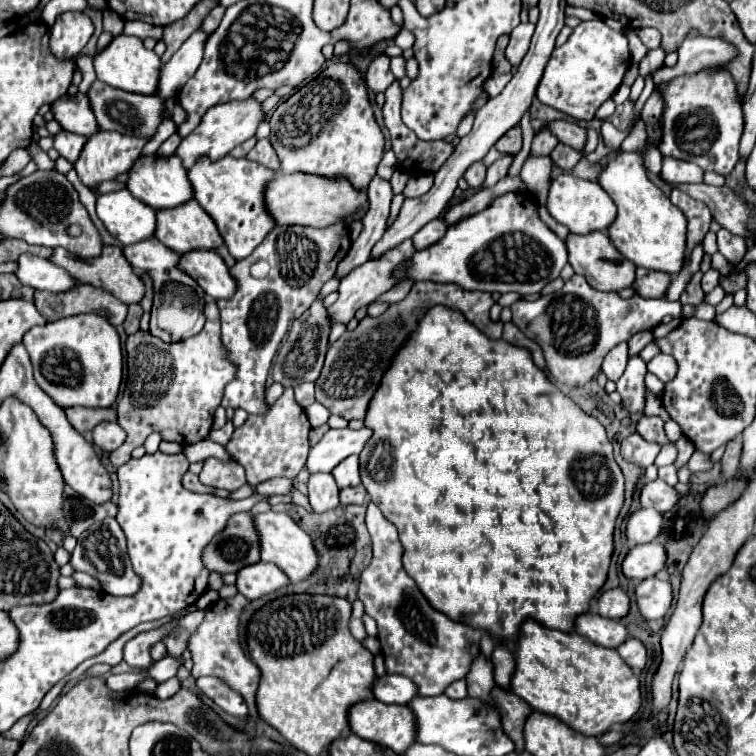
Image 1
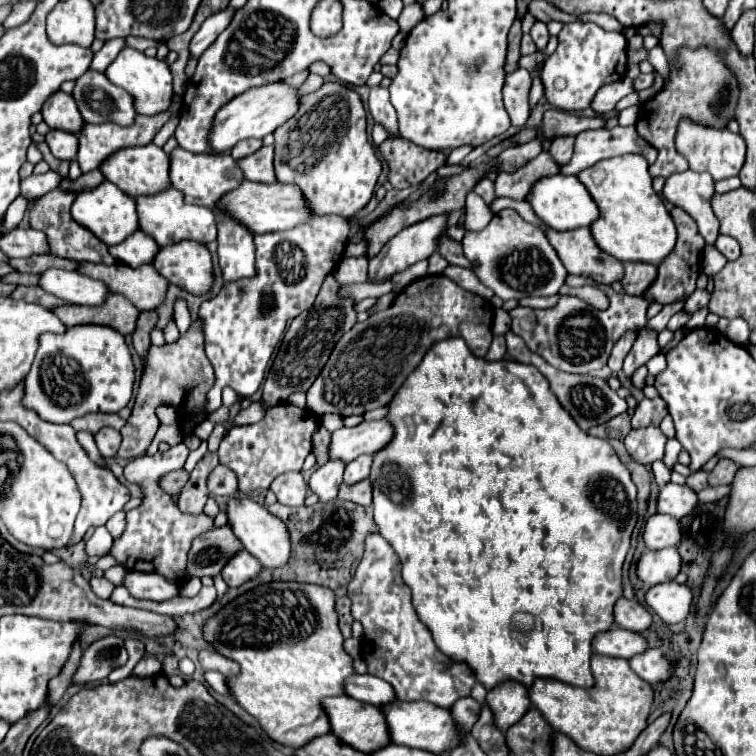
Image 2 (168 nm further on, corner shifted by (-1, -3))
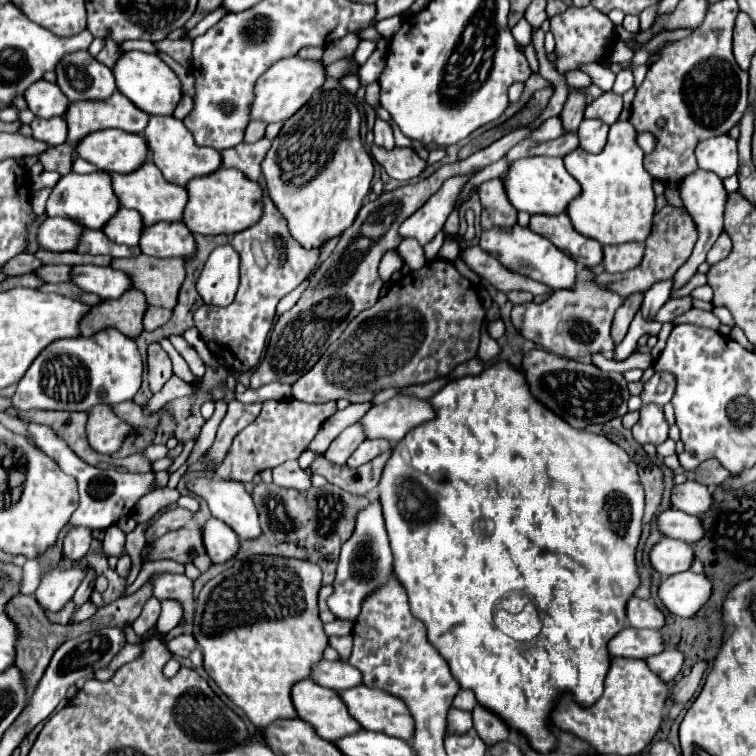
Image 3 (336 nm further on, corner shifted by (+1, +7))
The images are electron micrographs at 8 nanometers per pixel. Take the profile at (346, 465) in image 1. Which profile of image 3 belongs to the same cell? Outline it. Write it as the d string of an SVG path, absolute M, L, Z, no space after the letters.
M366 439L366 441L360 443L358 449L350 455L348 465L350 465L350 467L360 467L360 465L372 461L374 457L378 457L380 453L384 453L384 449L388 449L388 441L386 441L386 439Z

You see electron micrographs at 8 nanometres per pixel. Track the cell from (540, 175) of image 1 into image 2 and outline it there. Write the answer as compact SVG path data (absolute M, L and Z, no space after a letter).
M518 67L514 73L506 75L506 83L502 89L504 107L512 119L514 127L524 127L531 112L529 106L530 73L522 67Z

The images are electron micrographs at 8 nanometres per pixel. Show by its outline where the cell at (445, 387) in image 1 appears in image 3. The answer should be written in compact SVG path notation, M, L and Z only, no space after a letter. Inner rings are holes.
M506 361L488 365L476 377L462 377L450 381L430 399L430 403L436 411L436 417L412 429L396 445L392 461L388 461L384 477L378 485L390 547L394 553L394 575L408 595L410 613L416 619L424 621L428 643L448 661L450 671L458 681L460 689L474 691L476 701L490 713L498 715L510 727L510 731L524 735L528 745L536 753L550 753L556 747L556 737L550 729L552 709L556 707L556 701L560 701L560 697L570 693L570 697L578 705L590 707L602 697L604 679L612 659L608 653L608 641L622 629L626 629L626 603L640 587L640 573L636 567L636 547L642 535L644 489L638 481L636 463L628 457L628 453L622 447L614 445L604 435L572 429L570 425L566 425L566 421L560 421L560 417L548 413L544 405L532 401L532 397L528 397L528 389L524 389L524 377L520 377L520 373L516 373L516 367L512 367ZM512 591L532 597L536 607L546 613L538 645L532 651L520 651L518 645L512 639L506 639L506 635L492 621L496 601L500 601L506 593Z

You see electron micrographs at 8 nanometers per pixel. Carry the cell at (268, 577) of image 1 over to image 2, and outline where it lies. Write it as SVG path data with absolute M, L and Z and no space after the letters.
M240 551L222 569L222 579L228 583L228 587L240 587L240 585L248 583L250 579L258 577L262 571L264 571L264 567L262 567L262 563L258 563L258 559L254 559L246 551Z

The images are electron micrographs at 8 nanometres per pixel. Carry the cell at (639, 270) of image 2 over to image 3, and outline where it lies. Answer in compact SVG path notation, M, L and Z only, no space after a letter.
M624 243L624 245L604 245L602 267L608 273L624 273L634 269L644 255L644 243Z

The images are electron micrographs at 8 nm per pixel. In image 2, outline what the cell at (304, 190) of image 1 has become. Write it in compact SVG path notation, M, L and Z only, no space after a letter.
M242 181L242 187L228 193L220 203L230 215L236 215L240 223L250 225L252 233L270 233L270 231L286 231L294 229L314 217L308 207L302 191L292 183L254 183Z

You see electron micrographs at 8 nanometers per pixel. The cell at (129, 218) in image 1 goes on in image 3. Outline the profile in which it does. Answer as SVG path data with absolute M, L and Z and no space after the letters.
M68 173L60 177L56 187L52 189L46 205L48 217L68 217L88 229L102 229L106 221L118 211L120 203L116 201L116 195L112 191L112 179L108 173L90 173L90 175L78 175Z

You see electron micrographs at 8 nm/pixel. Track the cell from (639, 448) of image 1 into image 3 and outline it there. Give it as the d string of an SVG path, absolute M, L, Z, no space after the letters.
M644 405L640 409L640 421L632 427L634 439L644 445L660 445L668 439L668 423L664 417L664 409L660 405Z

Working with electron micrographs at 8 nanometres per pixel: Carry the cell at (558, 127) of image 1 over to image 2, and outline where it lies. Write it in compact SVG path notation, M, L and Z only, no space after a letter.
M616 125L614 129L594 129L582 131L576 135L574 143L574 157L572 163L561 166L562 175L576 175L600 159L610 159L624 153L644 153L650 163L656 161L658 151L650 147L636 131L634 125L622 127Z

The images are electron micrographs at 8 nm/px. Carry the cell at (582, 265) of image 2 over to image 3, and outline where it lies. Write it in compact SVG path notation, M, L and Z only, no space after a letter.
M566 213L532 215L528 227L534 233L550 239L560 251L570 255L578 263L578 267L592 267L600 265L602 261L602 245L594 239L576 233Z

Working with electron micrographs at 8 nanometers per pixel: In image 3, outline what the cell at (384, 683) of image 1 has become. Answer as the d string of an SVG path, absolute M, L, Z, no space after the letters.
M324 659L324 661L318 661L316 665L312 665L310 679L322 687L340 691L340 689L350 689L352 685L358 685L360 673L356 673L356 669L352 669L350 663Z

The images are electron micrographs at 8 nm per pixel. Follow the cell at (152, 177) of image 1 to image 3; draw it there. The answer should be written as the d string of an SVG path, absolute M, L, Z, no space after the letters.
M104 129L90 133L74 145L74 153L102 171L132 173L148 157L148 147L142 135L132 135L120 129Z

